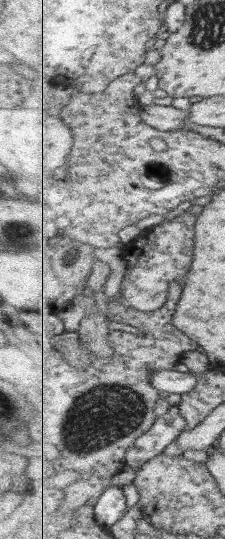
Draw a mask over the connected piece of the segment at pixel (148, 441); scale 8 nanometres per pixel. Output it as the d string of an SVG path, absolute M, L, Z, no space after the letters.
M178 406L171 407L169 412L159 418L154 427L135 441L135 446L129 449L127 455L128 473L139 471L147 463L166 452L185 431L189 423L181 414Z

